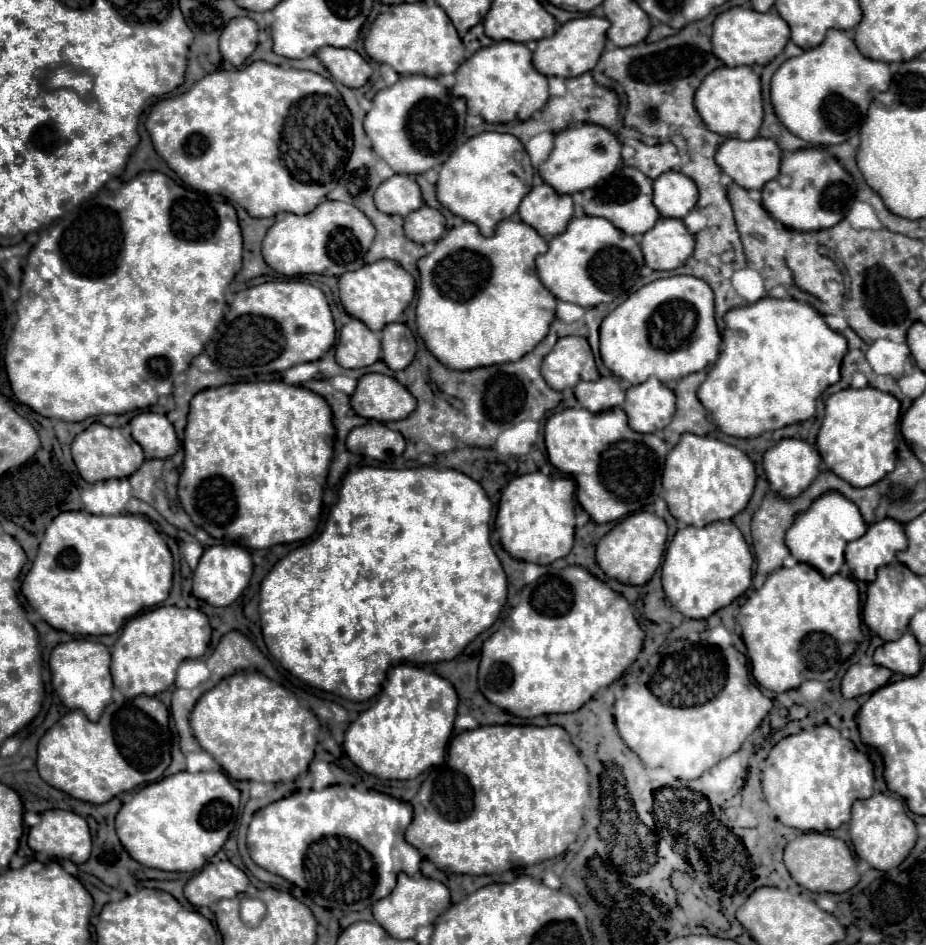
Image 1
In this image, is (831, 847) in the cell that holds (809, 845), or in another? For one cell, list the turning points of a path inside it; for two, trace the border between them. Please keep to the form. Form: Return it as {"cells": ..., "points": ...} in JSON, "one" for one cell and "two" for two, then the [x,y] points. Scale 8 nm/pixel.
{"cells":"one","points":[[819,848]]}

